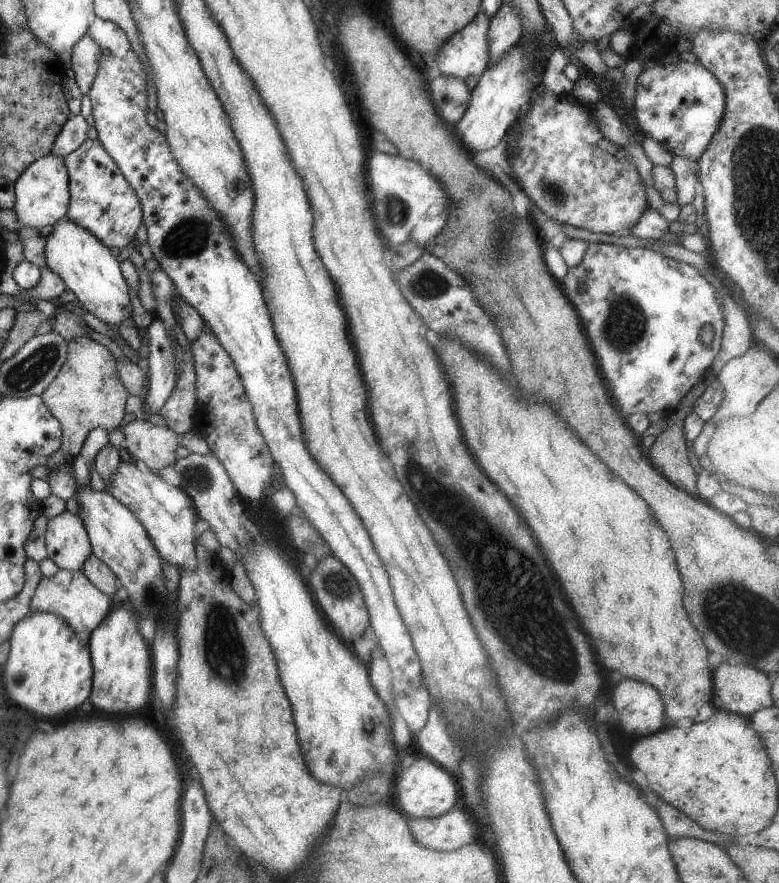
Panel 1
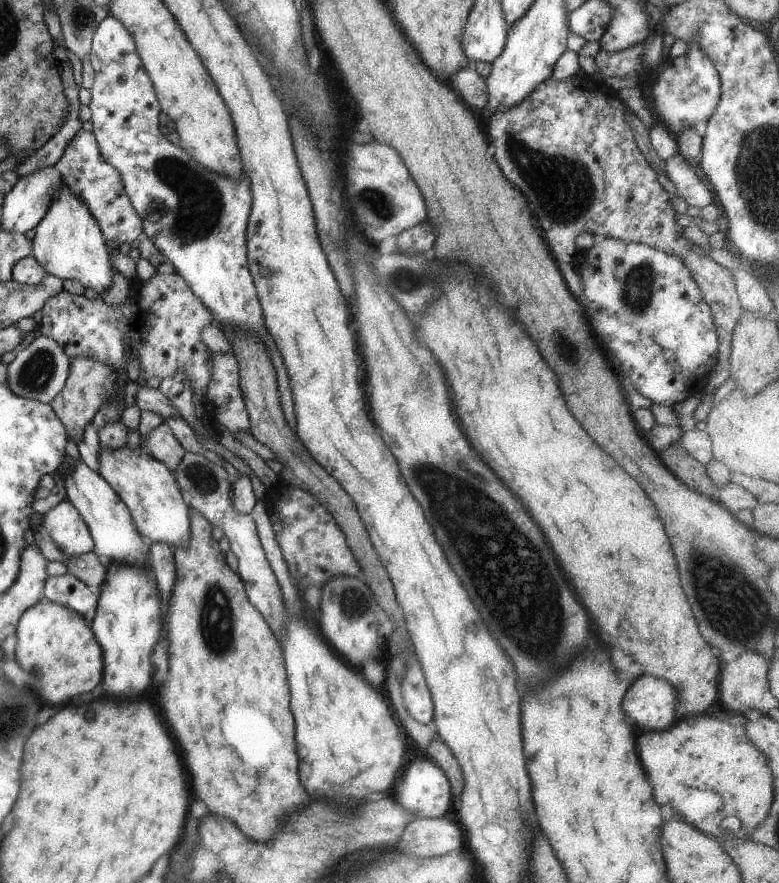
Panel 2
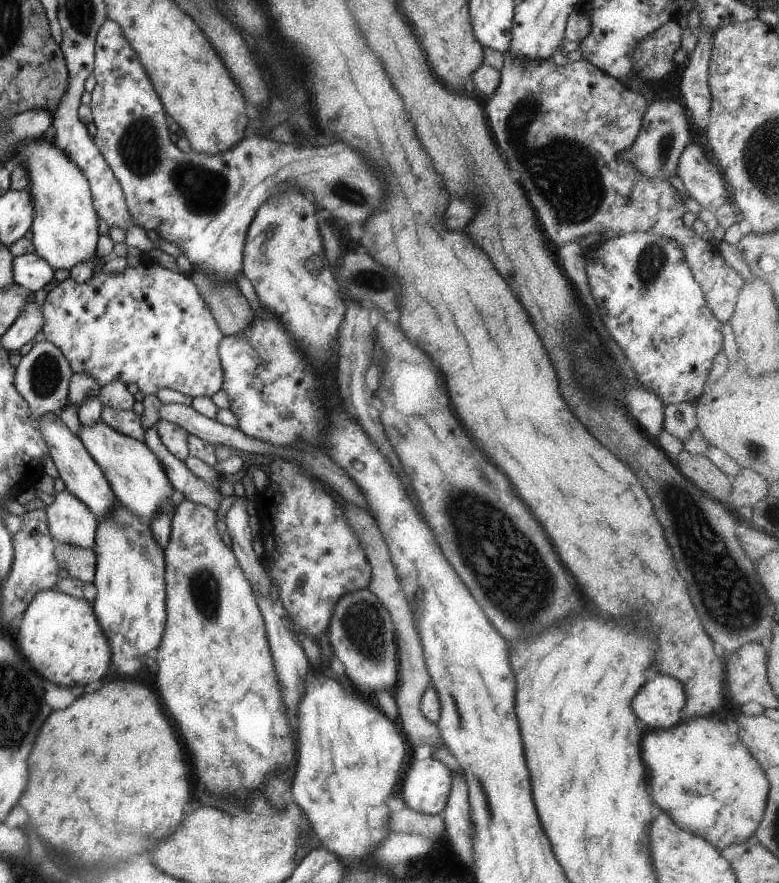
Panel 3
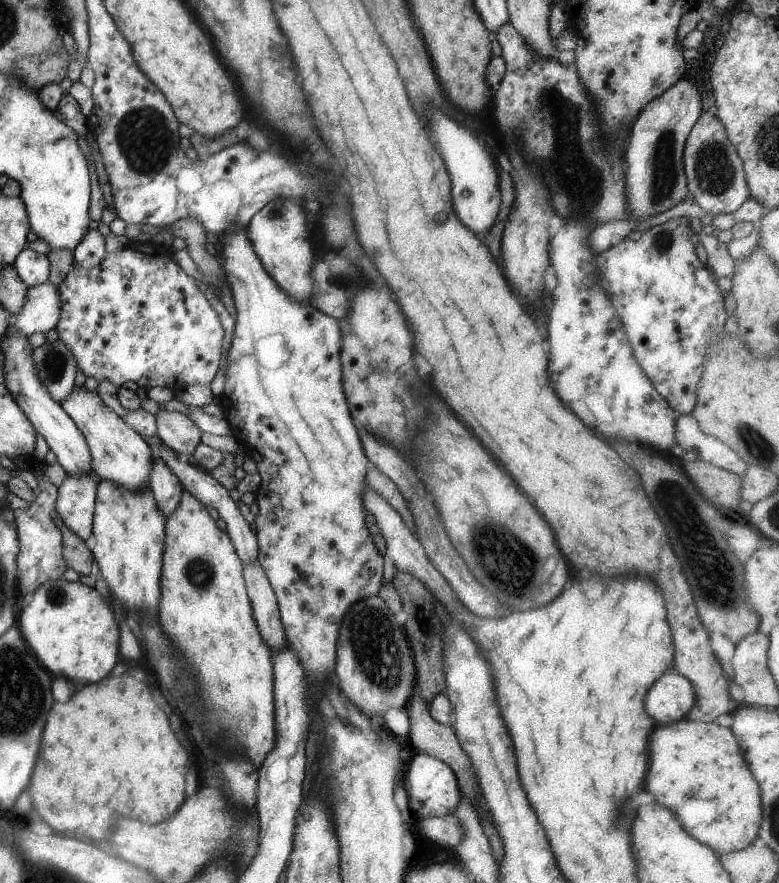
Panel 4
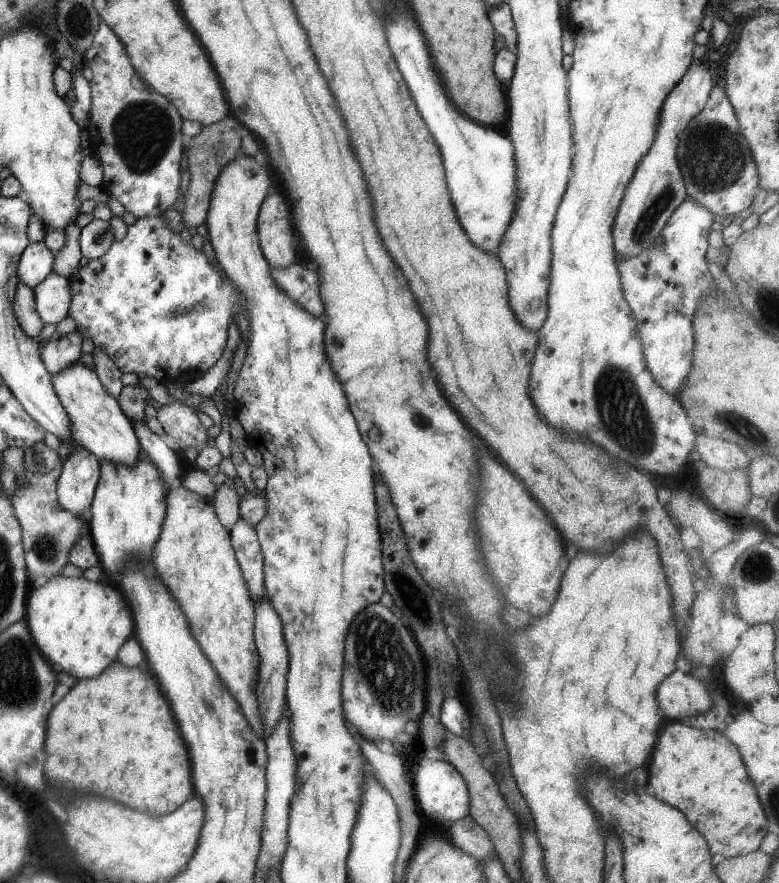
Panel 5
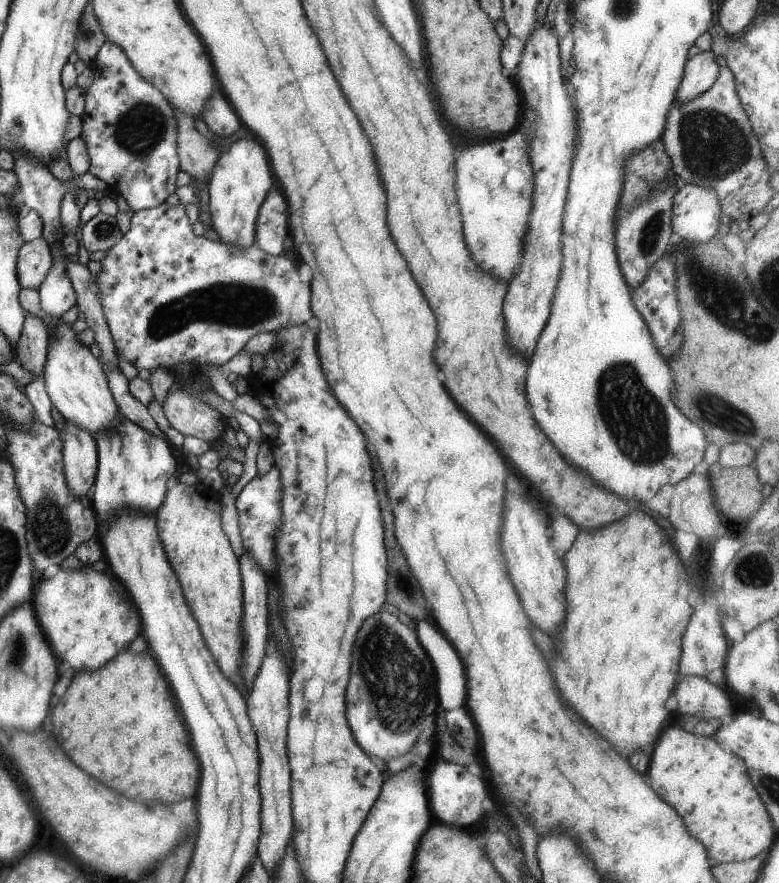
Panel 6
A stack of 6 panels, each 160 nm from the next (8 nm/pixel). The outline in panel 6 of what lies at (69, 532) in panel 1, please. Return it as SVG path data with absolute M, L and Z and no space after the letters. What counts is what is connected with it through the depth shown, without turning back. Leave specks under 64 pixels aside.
M64 423L63 430L58 432L63 442L63 480L71 496L82 499L94 483L97 468L96 442L84 428L75 426L75 423Z

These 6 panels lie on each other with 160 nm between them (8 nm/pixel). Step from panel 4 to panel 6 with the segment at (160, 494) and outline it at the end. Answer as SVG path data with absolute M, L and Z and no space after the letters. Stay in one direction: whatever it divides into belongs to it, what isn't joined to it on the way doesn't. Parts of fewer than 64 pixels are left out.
M118 367L103 368L109 390L118 408L119 414L131 422L137 423L151 434L159 435L165 439L161 431L157 429L157 424L147 411L147 406L141 404L128 389L128 380Z

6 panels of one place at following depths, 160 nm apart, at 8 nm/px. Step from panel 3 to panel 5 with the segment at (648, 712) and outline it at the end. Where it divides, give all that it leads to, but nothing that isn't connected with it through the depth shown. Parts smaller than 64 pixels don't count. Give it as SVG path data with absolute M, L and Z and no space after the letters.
M673 670L669 676L665 676L662 682L659 682L655 690L655 704L657 710L663 717L673 721L687 721L691 716L703 714L711 708L711 696L705 688L703 682L693 678L689 673Z

